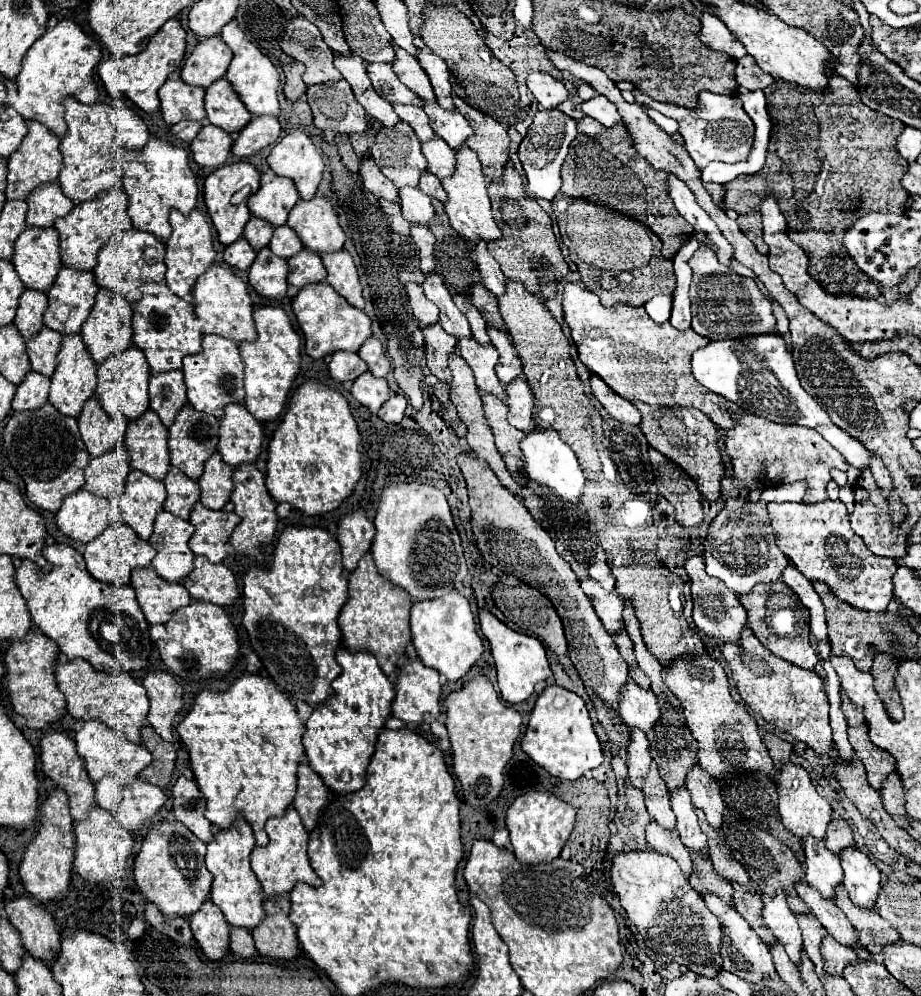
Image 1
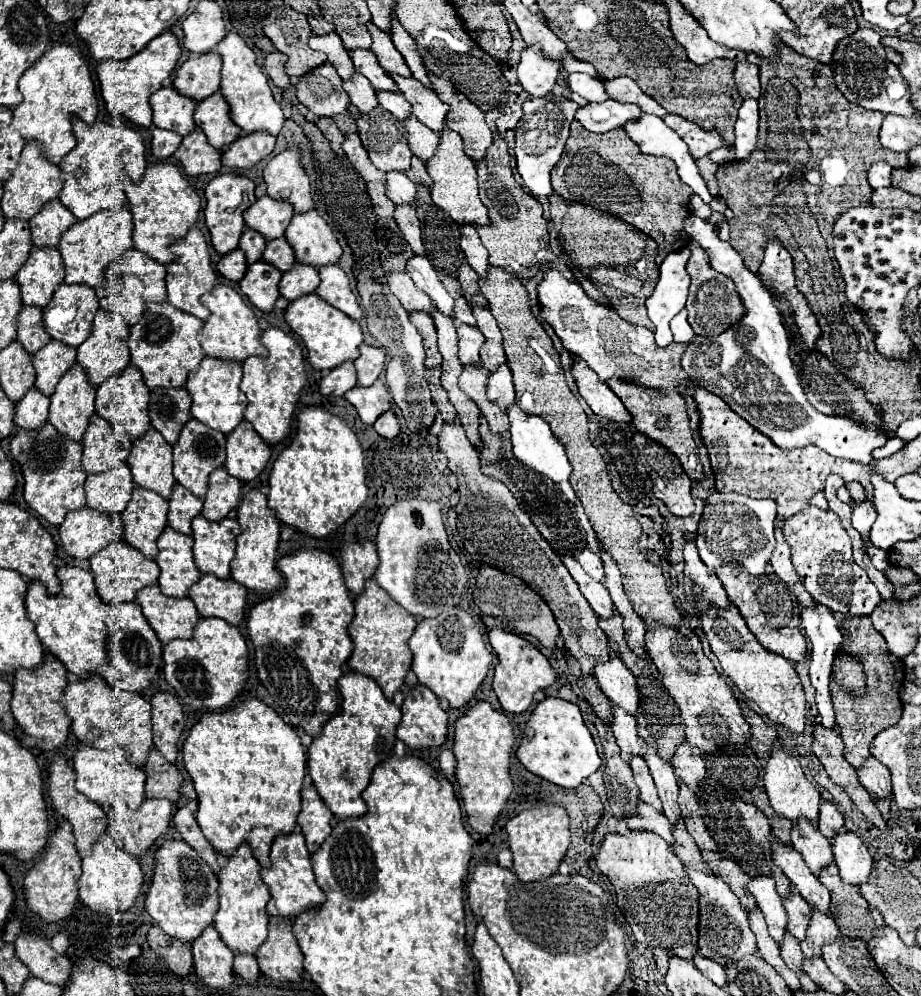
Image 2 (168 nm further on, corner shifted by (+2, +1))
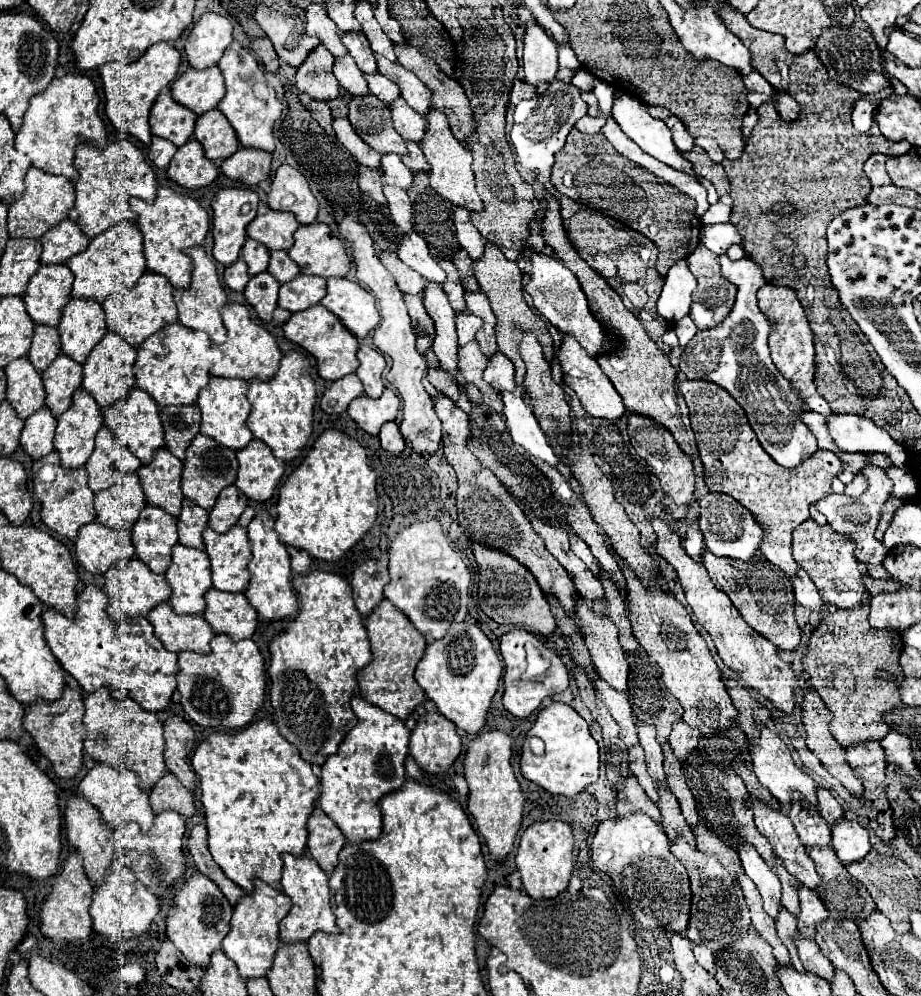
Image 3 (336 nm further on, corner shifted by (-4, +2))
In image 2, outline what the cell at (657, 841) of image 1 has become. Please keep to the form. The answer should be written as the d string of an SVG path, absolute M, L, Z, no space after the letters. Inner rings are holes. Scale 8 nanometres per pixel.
M638 802L638 808L632 816L624 818L626 826L630 830L650 830L656 832L658 836L662 836L670 846L672 846L672 824L668 822L668 818L664 818L662 812L658 812L656 808L648 806L646 802Z

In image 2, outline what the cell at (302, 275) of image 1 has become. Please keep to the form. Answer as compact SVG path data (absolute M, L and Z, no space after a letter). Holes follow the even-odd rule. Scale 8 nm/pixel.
M296 262L292 266L292 270L284 272L282 274L282 280L280 280L280 294L286 298L286 300L296 300L300 296L306 296L306 294L312 294L320 284L320 278L318 278L318 270L312 268L312 266L304 266L300 262Z

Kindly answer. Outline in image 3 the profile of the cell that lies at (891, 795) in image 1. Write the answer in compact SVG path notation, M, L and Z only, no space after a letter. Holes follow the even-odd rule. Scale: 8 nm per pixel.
M866 741L866 743L858 743L858 745L850 745L846 749L846 759L860 779L884 783L886 761L882 757L882 747L878 741Z

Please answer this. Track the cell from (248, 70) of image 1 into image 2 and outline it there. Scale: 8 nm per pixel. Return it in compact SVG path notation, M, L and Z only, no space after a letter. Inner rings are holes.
M228 32L220 44L216 44L214 52L220 54L222 58L222 86L220 94L230 106L230 118L232 122L242 130L242 134L252 134L252 132L268 132L272 136L278 136L284 124L284 114L280 106L276 104L268 78L262 68L256 66L256 56L254 52L246 46L242 36Z

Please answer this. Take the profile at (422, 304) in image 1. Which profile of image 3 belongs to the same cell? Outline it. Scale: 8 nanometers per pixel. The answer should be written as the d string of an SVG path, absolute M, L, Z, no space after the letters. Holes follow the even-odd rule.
M380 253L380 261L394 275L396 285L402 293L408 293L408 295L422 295L424 293L426 281L418 273L414 273L414 269L404 265L396 253Z

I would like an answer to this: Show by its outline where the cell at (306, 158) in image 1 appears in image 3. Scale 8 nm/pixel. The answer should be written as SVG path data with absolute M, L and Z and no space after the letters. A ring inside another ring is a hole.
M280 165L272 179L268 207L276 211L290 211L302 225L308 225L316 219L318 201L312 195L306 177L296 167Z

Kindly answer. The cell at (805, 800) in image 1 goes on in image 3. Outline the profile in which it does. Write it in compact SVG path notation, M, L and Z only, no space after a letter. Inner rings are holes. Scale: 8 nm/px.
M762 729L760 733L760 741L750 745L752 749L752 763L754 763L754 773L758 777L758 781L782 803L782 805L790 805L792 799L792 791L798 791L804 795L804 799L808 799L812 803L812 807L818 805L816 801L816 783L812 777L808 777L792 759L792 753L788 749L788 745L770 729Z

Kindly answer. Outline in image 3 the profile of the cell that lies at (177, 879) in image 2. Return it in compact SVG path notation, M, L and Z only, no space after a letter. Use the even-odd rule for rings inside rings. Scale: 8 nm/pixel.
M194 869L186 883L178 889L174 905L166 917L166 937L184 953L184 957L198 965L206 967L210 963L210 953L222 947L222 937L228 933L232 917L232 905L218 889L218 885L202 871Z

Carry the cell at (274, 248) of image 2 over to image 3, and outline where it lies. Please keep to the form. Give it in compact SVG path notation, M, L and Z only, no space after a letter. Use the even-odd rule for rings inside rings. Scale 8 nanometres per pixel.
M280 249L280 251L270 251L268 271L270 271L274 277L278 277L280 283L286 283L286 281L298 277L298 273L300 273L298 265L296 265L296 263L288 257L288 253L282 251L282 249Z

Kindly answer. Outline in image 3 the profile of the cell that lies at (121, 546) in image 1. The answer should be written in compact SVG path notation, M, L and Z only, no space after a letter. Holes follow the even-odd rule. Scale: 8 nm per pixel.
M132 557L126 561L118 561L116 565L110 565L110 569L104 573L104 593L108 595L108 613L116 621L126 621L138 615L146 617L154 605L168 601L170 585L164 575L154 573L152 569L148 569L146 563L138 561L138 557Z

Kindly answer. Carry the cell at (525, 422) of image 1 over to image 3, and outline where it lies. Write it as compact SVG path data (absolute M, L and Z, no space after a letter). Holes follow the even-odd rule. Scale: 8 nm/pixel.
M498 351L484 371L484 381L488 381L496 391L514 391L514 365L510 359Z

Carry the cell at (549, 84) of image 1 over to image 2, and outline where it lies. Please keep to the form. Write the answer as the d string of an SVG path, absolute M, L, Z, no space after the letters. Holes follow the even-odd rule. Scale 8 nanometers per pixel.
M534 44L522 50L522 60L518 64L518 80L522 88L540 98L552 92L558 76L558 62L544 56L542 50Z

